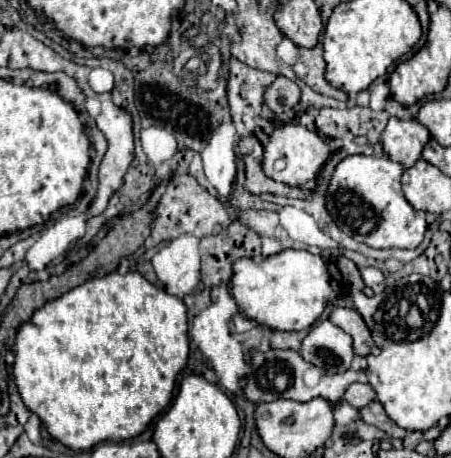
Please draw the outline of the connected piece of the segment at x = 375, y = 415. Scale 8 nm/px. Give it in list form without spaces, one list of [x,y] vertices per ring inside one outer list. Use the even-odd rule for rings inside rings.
[[[374,401],[372,405],[368,405],[368,407],[364,407],[362,411],[360,411],[360,417],[362,417],[362,421],[366,421],[368,425],[374,425],[374,427],[378,427],[378,429],[382,429],[386,435],[390,435],[390,437],[406,437],[406,429],[402,429],[402,427],[398,427],[386,413],[384,413],[384,407],[378,403],[378,401]]]

